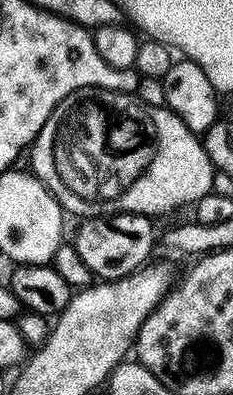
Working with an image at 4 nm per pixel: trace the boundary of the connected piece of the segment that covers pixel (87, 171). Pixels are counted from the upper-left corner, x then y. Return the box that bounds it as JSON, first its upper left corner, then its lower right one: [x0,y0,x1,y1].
[30,89,217,221]

